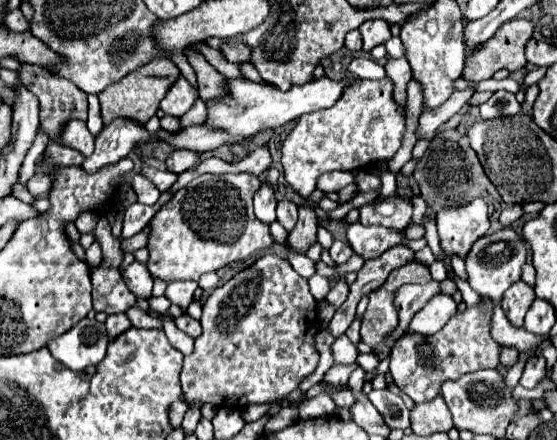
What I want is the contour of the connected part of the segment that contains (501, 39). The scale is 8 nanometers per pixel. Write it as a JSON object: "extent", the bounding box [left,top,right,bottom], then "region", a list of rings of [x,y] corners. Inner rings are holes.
{"extent":[462,17,536,83],"region":[[[518,17],[508,21],[490,41],[466,57],[462,77],[478,83],[482,79],[490,79],[500,69],[508,69],[510,73],[520,71],[526,65],[524,47],[534,37],[534,31],[536,25],[530,19]]]}

